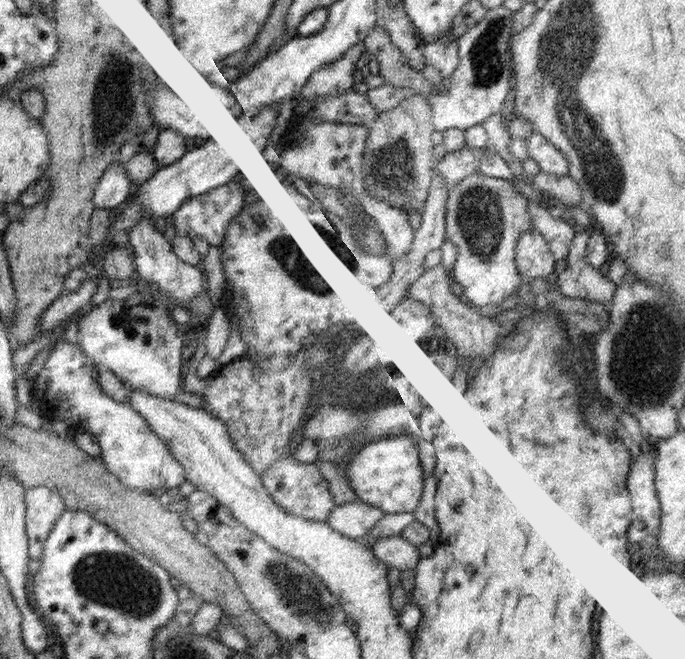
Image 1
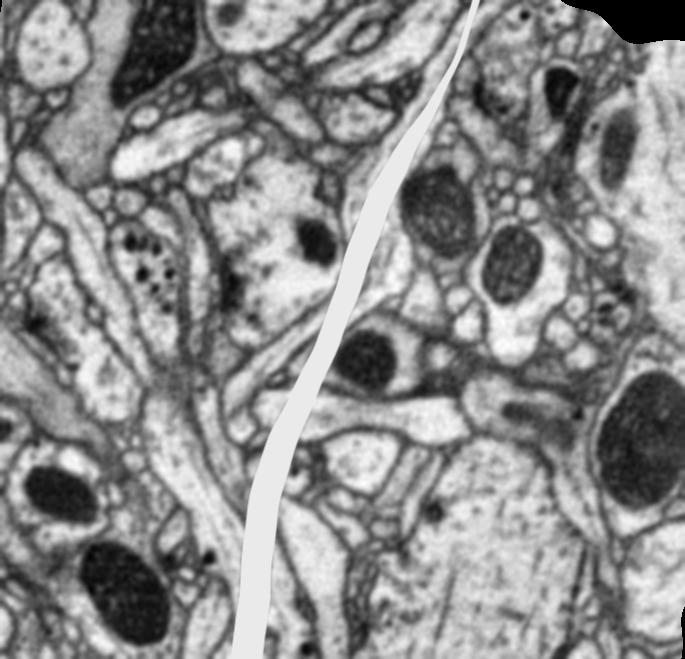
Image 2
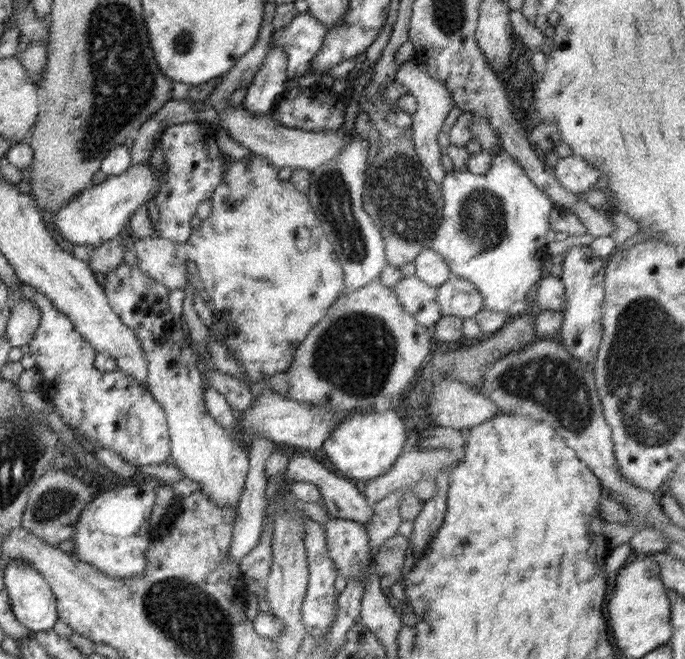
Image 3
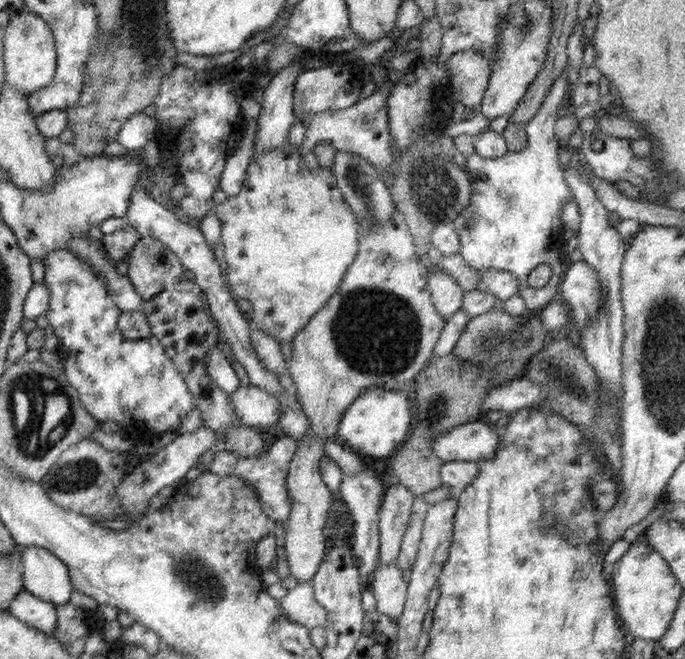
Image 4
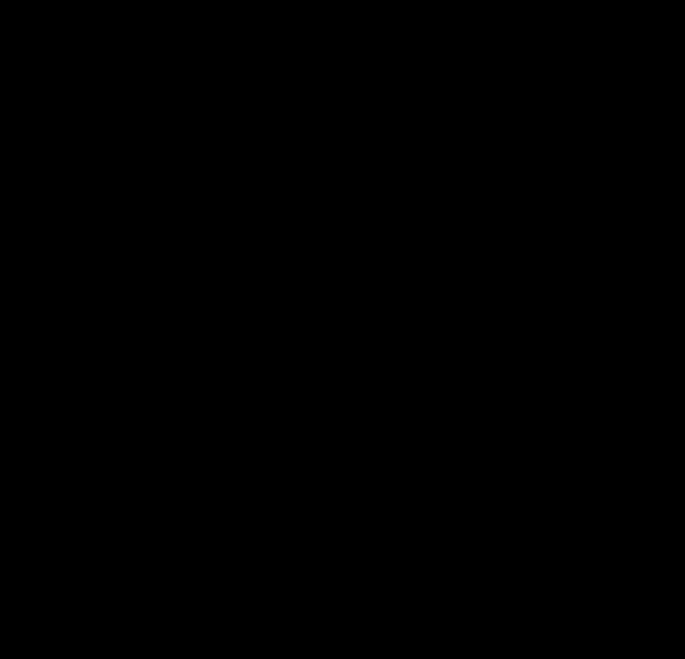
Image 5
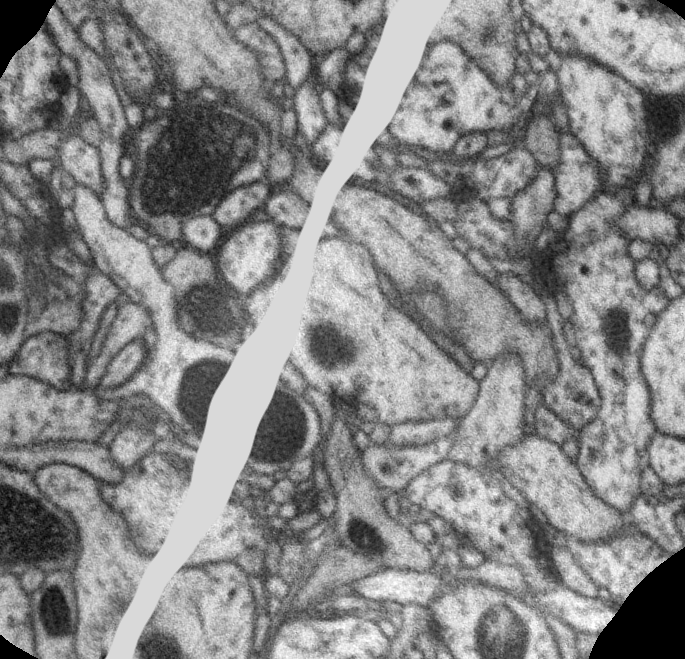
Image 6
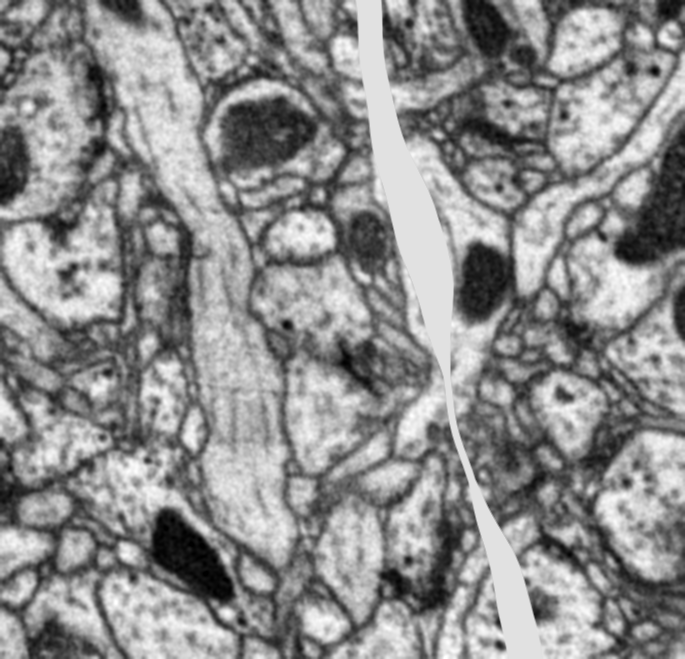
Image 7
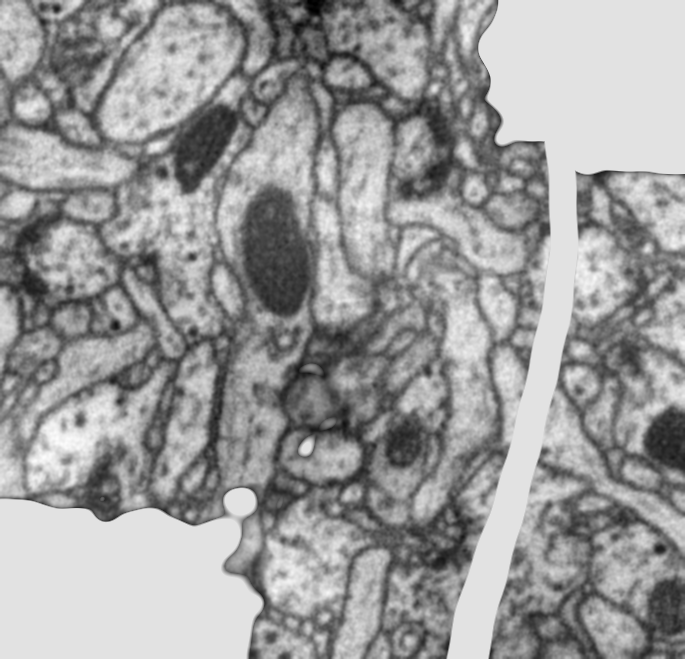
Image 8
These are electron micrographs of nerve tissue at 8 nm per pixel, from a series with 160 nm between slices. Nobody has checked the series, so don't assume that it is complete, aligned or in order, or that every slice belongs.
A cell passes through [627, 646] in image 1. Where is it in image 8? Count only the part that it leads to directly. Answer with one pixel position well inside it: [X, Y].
[619, 638]

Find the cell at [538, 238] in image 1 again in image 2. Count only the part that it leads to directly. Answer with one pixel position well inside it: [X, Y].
[558, 332]

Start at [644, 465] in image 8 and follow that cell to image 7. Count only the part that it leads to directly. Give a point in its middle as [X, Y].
[587, 216]

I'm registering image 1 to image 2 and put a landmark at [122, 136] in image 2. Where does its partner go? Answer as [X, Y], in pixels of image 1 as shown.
[90, 212]

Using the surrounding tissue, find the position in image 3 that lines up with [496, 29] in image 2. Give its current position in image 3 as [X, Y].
[426, 3]

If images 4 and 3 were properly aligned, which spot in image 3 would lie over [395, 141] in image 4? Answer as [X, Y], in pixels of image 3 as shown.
[369, 160]

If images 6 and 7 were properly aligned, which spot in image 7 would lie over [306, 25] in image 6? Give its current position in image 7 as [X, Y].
[81, 161]

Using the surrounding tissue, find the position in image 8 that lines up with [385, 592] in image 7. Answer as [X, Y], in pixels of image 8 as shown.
[392, 100]

